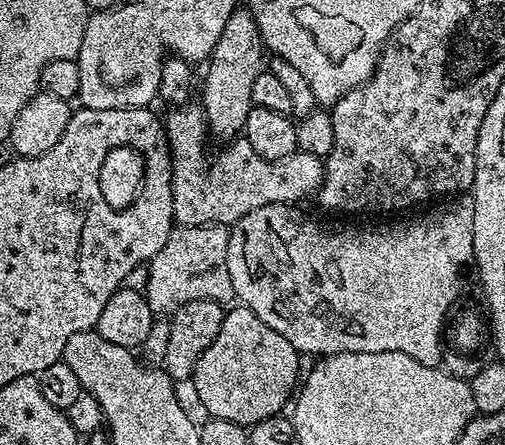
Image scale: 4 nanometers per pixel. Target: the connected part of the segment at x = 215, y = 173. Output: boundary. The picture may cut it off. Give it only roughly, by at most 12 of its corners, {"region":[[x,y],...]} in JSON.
{"region":[[201,107],[164,116],[179,225],[232,226],[313,197],[323,157],[260,158],[235,138],[206,161]]}

